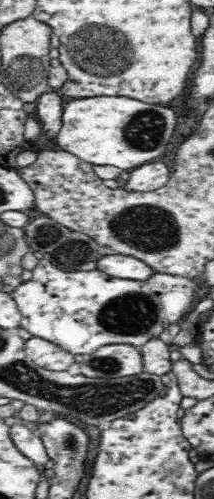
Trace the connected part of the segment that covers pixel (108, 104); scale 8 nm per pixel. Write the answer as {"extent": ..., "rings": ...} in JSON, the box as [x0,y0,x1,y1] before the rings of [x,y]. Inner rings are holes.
{"extent":[56,95,177,171],"rings":[[[101,95],[73,99],[61,114],[61,130],[56,143],[64,151],[95,166],[117,166],[130,171],[142,164],[163,158],[163,152],[177,128],[173,110],[148,104],[125,95]]]}

